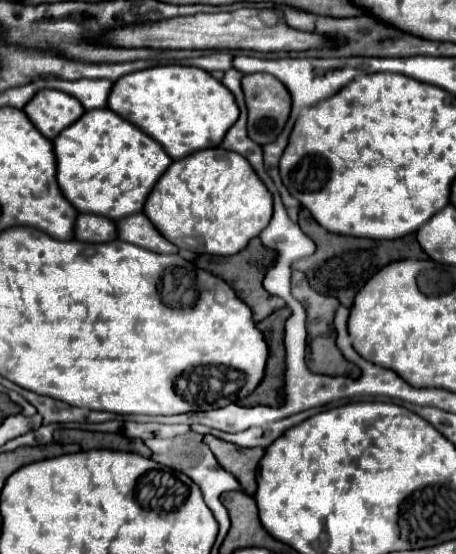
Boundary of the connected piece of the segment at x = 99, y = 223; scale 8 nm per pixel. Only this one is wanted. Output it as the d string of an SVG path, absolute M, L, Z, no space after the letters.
M79 213L75 221L75 239L85 243L107 243L117 239L117 229L107 217Z

